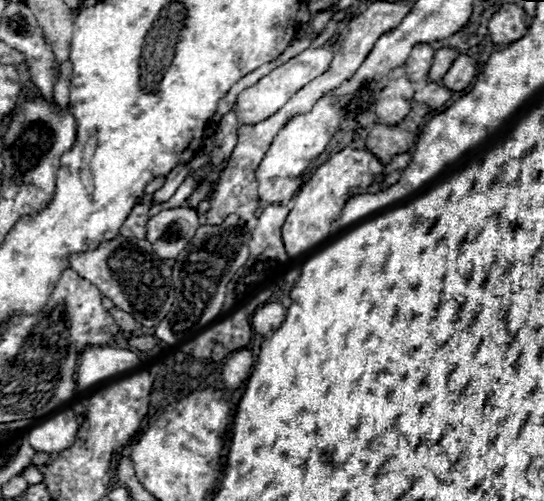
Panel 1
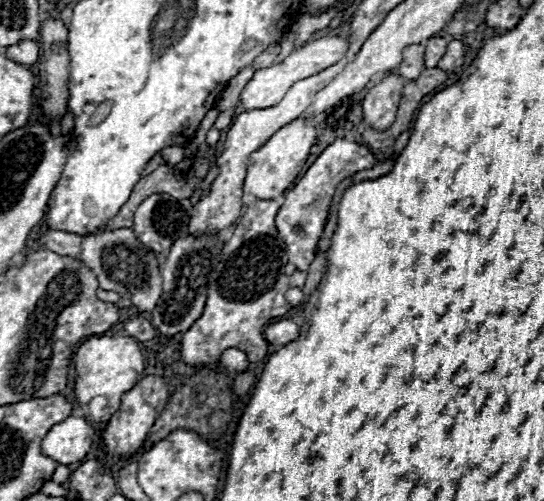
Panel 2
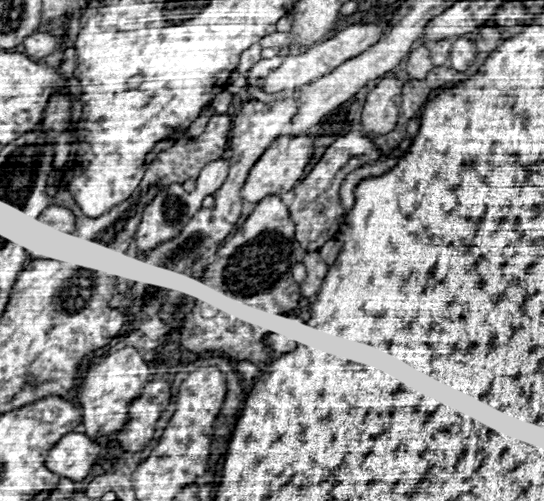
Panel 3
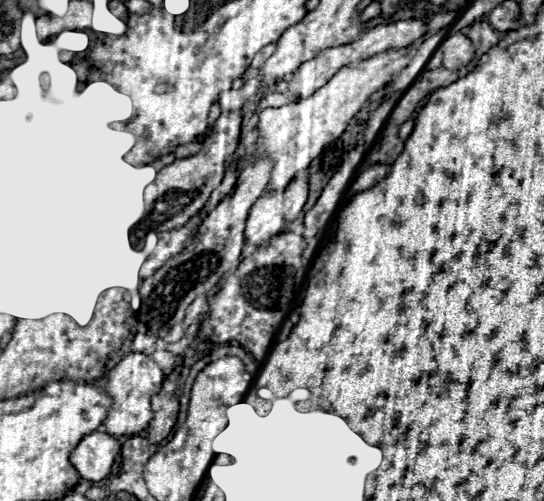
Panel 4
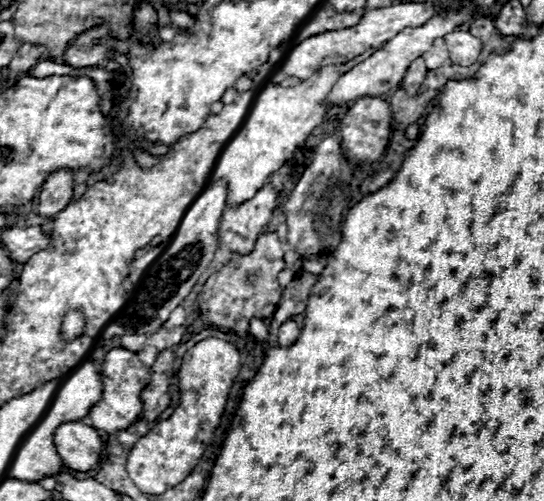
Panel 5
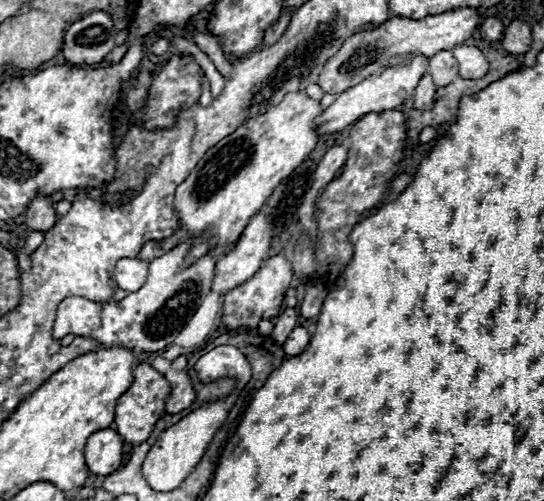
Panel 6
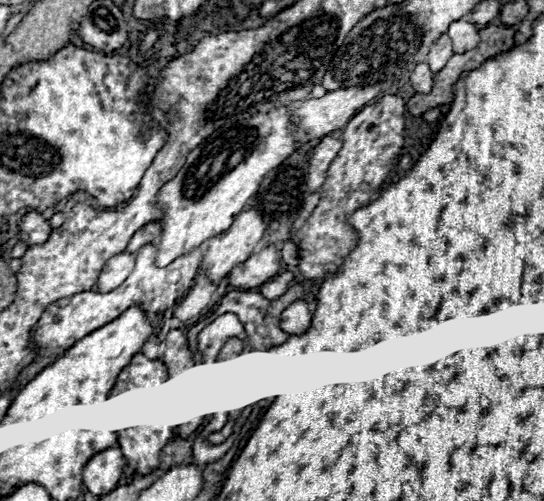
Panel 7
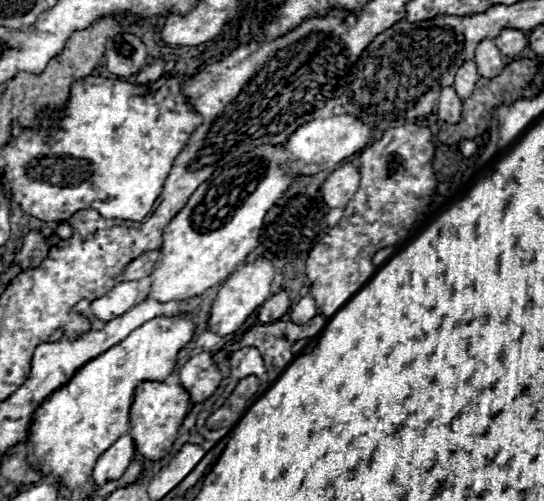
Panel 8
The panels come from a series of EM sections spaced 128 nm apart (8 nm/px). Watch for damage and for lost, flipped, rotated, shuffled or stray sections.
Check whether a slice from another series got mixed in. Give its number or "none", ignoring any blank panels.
none

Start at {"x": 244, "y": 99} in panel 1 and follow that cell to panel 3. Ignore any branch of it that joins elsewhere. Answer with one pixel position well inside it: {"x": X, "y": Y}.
{"x": 319, "y": 61}

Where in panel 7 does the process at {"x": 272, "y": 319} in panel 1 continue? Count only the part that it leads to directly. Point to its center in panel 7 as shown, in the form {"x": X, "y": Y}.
{"x": 296, "y": 319}

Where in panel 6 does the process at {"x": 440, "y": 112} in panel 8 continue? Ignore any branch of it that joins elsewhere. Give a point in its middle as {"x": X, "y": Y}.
{"x": 424, "y": 95}

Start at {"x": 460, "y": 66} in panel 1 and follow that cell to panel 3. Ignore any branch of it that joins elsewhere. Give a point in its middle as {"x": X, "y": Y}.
{"x": 463, "y": 54}

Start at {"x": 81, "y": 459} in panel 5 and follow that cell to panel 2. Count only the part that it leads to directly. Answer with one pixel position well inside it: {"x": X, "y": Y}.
{"x": 68, "y": 443}

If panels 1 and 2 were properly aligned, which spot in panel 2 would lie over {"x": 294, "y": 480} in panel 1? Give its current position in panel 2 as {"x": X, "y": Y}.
{"x": 300, "y": 488}

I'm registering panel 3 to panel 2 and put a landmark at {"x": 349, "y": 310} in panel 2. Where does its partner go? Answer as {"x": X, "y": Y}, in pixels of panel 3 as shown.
{"x": 353, "y": 301}

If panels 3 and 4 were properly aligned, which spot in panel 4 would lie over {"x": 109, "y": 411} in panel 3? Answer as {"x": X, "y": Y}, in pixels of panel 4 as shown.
{"x": 123, "y": 406}

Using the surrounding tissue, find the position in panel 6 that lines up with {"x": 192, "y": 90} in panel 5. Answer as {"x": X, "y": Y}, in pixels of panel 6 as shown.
{"x": 181, "y": 90}

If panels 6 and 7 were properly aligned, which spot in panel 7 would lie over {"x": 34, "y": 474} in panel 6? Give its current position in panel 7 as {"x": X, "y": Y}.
{"x": 24, "y": 481}

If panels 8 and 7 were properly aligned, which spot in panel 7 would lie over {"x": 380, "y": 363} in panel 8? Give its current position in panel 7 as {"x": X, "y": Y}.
{"x": 391, "y": 378}

